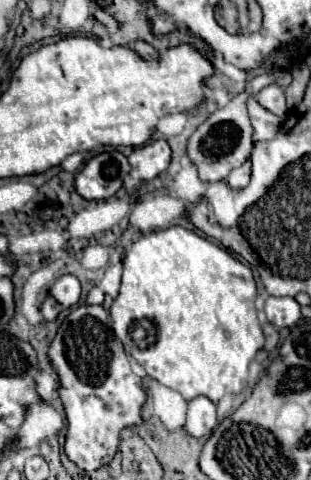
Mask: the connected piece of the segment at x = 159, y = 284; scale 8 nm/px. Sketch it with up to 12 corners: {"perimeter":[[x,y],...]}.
{"perimeter":[[168,227],[126,251],[110,317],[186,401],[244,389],[250,267]]}

